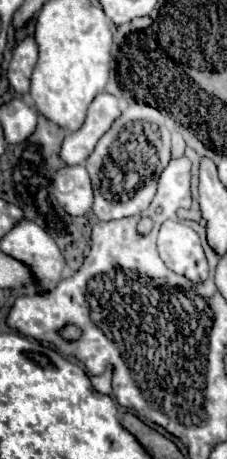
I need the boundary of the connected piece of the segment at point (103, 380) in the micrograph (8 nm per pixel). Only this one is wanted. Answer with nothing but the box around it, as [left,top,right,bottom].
[90,372,112,394]

